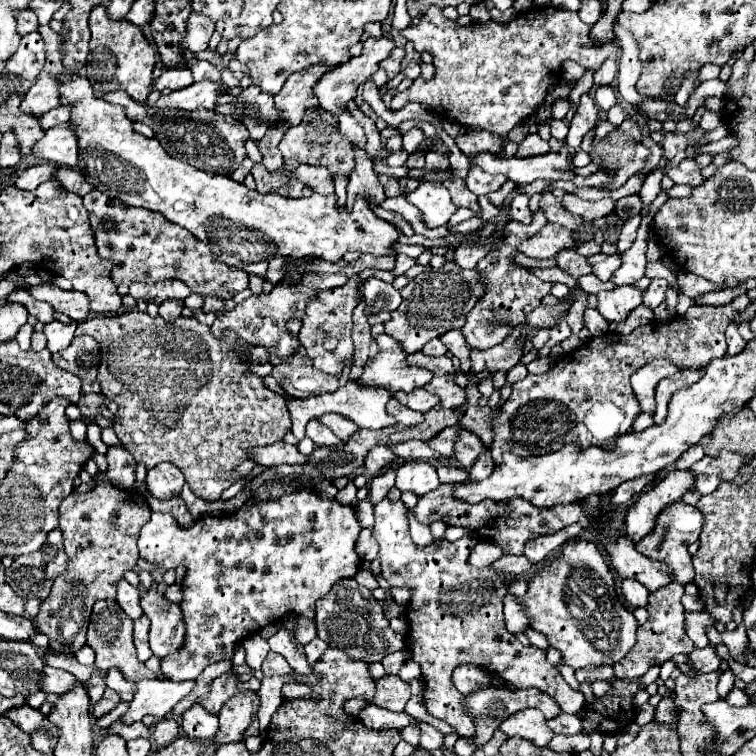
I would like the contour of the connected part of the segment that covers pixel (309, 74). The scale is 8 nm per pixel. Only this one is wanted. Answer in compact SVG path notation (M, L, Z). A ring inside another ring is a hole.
M314 66L304 72L296 72L286 80L284 88L274 96L274 106L282 112L282 124L298 126L302 122L304 110L318 106L318 100L312 94L312 84L326 72L328 68Z

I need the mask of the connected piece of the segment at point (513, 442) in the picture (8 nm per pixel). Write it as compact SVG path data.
M742 294L728 306L692 306L685 315L670 322L652 322L646 326L638 326L628 336L594 336L572 354L560 358L546 374L528 374L524 380L514 382L508 402L494 418L494 442L490 448L494 464L502 464L500 452L514 452L516 456L540 456L546 452L554 452L570 442L576 442L580 448L588 448L592 444L600 448L612 448L614 440L626 434L634 418L640 414L638 400L630 386L630 376L638 368L650 364L654 356L664 356L666 360L672 360L676 368L702 368L710 360L722 358L726 354L726 324L730 324L732 318L738 316L738 312L744 312L748 304L748 296Z

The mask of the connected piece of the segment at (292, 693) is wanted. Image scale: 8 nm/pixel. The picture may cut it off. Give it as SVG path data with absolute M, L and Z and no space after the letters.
M288 683L282 688L282 696L284 699L296 699L310 694L314 700L320 700L320 696L316 692L312 692L311 688L300 683Z

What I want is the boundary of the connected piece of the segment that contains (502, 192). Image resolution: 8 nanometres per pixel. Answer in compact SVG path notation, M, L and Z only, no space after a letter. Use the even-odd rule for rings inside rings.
M508 180L508 182L506 182L506 184L504 184L500 190L498 190L498 192L492 192L488 198L490 198L490 200L496 204L496 206L500 206L500 208L502 208L504 200L510 196L510 192L512 192L514 188L516 188L516 186L512 186L512 182Z

